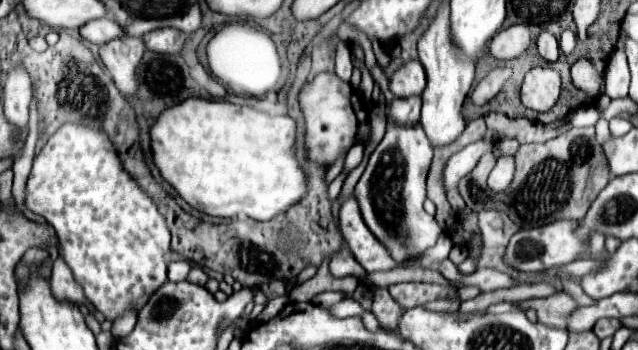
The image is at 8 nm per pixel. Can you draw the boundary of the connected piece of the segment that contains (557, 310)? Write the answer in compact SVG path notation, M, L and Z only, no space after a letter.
M562 292L548 296L548 298L522 300L522 302L516 302L516 306L524 312L536 310L540 324L548 324L552 328L562 328L562 330L566 330L568 314L572 314L574 310L580 308L568 294L562 294Z

